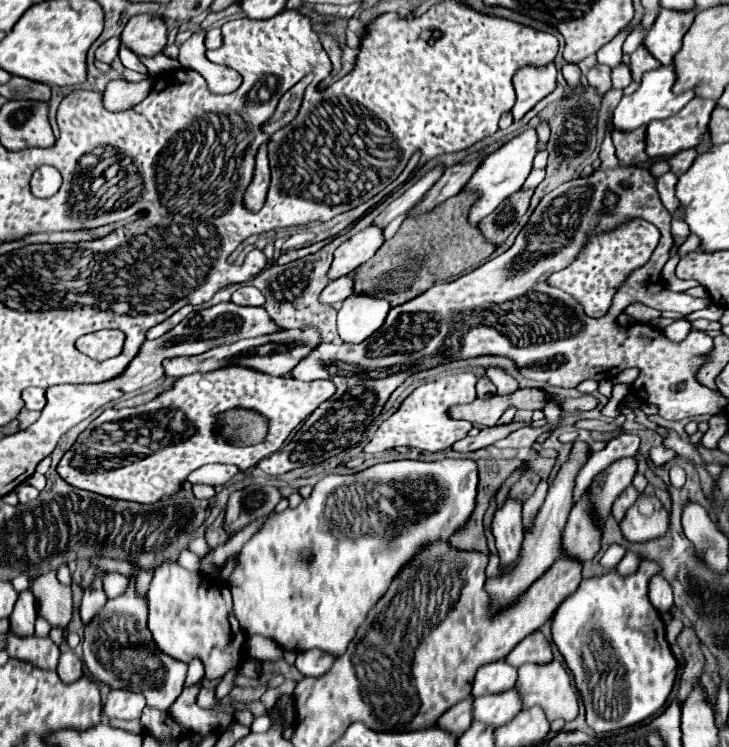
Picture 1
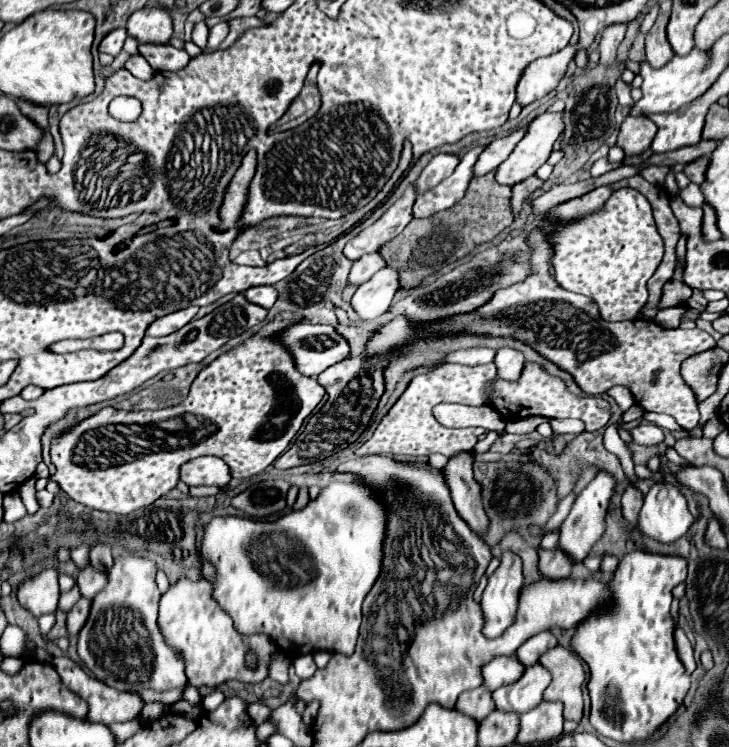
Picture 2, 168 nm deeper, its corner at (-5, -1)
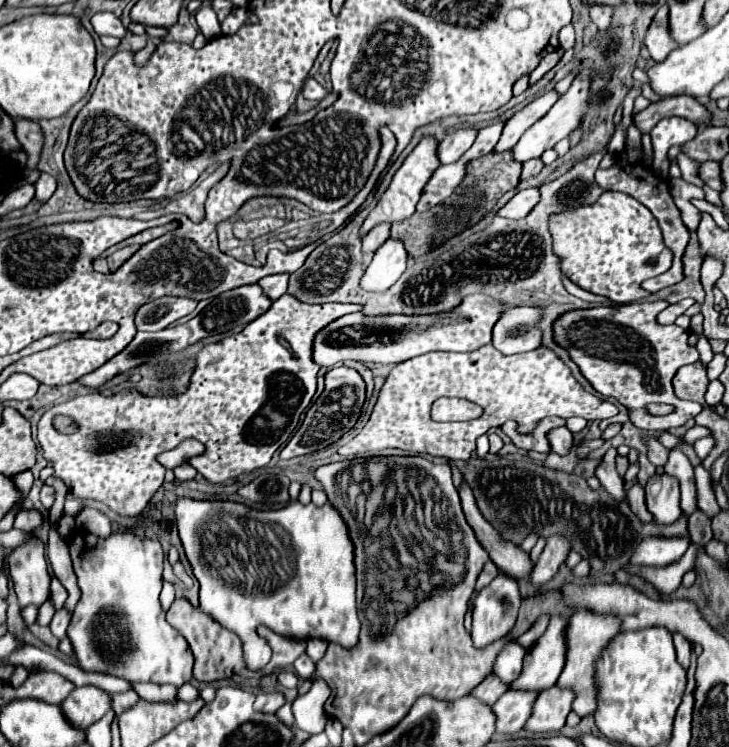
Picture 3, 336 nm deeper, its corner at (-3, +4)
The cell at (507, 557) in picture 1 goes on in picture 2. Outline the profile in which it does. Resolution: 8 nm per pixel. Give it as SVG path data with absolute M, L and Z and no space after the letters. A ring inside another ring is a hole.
M504 550L500 558L500 566L488 578L488 586L482 594L482 612L486 618L484 636L496 638L512 624L518 604L520 588L524 586L522 576L522 558L512 554L512 550Z

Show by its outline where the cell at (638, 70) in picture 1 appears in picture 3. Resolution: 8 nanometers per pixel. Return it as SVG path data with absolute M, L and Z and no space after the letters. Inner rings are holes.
M660 7L648 33L646 33L646 49L650 53L650 57L660 63L668 57L668 53L672 49L676 49L678 43L674 43L670 31L668 31L668 7Z

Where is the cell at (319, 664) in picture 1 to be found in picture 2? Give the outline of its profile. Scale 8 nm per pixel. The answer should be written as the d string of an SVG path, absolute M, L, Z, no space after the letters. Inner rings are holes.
M312 654L296 656L296 658L294 658L294 668L296 668L296 674L298 674L300 678L312 678L314 672L318 670L318 666L316 666Z

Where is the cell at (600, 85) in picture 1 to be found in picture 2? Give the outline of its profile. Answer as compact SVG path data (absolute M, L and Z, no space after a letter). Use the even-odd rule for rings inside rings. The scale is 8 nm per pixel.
M624 24L608 26L608 28L602 32L600 64L604 64L606 68L612 66L612 64L616 64L616 50L618 50L618 44L622 42L622 38L624 38L624 32L626 32L626 26L624 26Z

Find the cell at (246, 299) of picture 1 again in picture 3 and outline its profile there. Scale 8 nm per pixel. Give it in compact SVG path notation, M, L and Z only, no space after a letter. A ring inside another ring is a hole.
M280 273L280 275L268 275L260 281L260 287L264 289L264 293L276 301L278 297L282 297L286 293L286 287L288 287L288 277L290 273Z

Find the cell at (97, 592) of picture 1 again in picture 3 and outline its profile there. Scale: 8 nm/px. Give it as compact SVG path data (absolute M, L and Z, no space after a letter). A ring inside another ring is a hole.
M66 609L56 611L56 615L54 615L52 621L50 621L50 631L52 631L54 637L58 637L58 639L64 639L64 637L66 637L66 627L68 627L68 623L70 623L70 617L72 617L72 615L70 615Z

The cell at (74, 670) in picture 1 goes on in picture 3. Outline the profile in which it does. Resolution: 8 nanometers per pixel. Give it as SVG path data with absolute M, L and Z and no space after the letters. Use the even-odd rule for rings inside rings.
M76 687L60 707L66 719L82 731L112 709L110 695L98 687Z

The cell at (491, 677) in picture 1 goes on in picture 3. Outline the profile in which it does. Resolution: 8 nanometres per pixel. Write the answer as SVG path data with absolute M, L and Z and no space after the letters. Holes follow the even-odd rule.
M512 641L506 643L506 647L500 651L496 663L494 663L494 673L504 681L504 683L512 683L514 679L518 679L518 675L522 673L522 661L524 661L526 649Z

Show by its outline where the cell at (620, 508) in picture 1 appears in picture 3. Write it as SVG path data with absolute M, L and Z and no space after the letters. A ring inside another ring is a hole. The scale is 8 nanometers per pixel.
M634 483L634 485L628 489L626 499L628 499L628 505L630 505L632 513L634 513L642 523L652 523L652 521L654 521L654 517L650 515L650 511L646 509L646 503L644 503L644 489L642 489L638 483Z

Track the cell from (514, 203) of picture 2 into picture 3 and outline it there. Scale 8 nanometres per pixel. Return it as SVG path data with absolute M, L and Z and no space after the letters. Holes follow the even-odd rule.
M530 159L530 161L526 161L524 163L524 169L522 169L522 179L528 179L532 175L538 175L542 167L544 167L542 159Z

